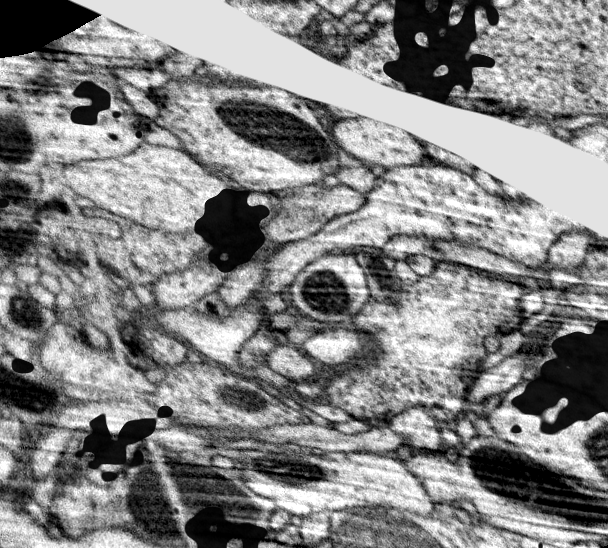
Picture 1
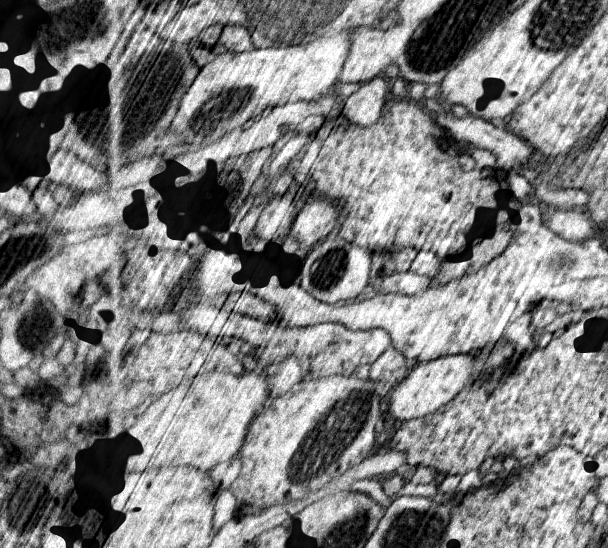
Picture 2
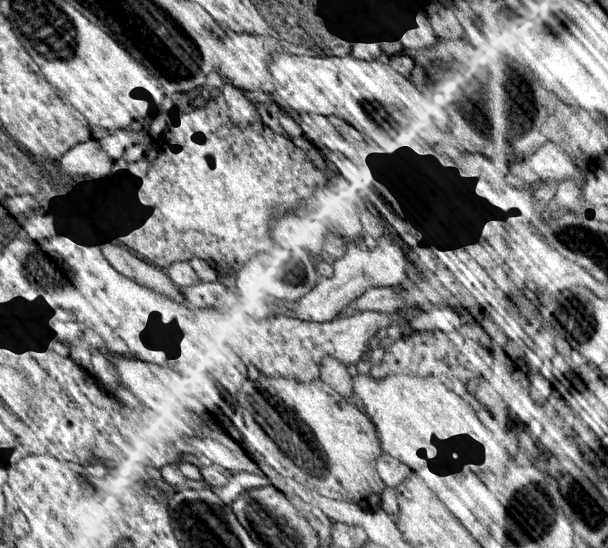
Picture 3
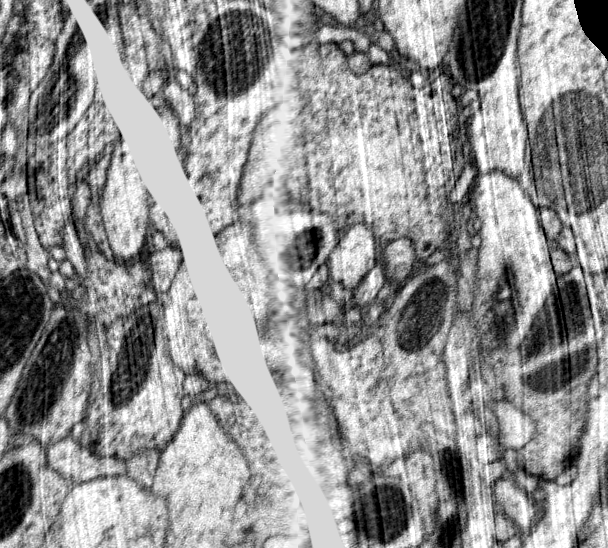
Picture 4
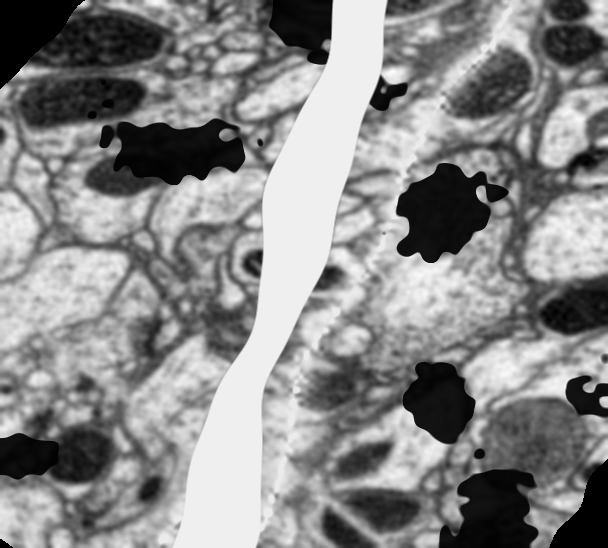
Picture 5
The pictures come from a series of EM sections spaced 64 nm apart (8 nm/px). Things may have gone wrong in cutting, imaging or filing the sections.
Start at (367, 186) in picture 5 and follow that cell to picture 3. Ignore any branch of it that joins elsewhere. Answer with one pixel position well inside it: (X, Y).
(132, 267)

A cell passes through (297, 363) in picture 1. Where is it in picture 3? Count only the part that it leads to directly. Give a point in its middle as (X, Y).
(340, 216)

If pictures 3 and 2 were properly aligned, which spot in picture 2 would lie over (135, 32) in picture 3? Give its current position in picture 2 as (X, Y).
(467, 26)

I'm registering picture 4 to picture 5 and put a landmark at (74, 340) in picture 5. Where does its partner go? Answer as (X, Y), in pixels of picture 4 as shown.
(251, 503)

